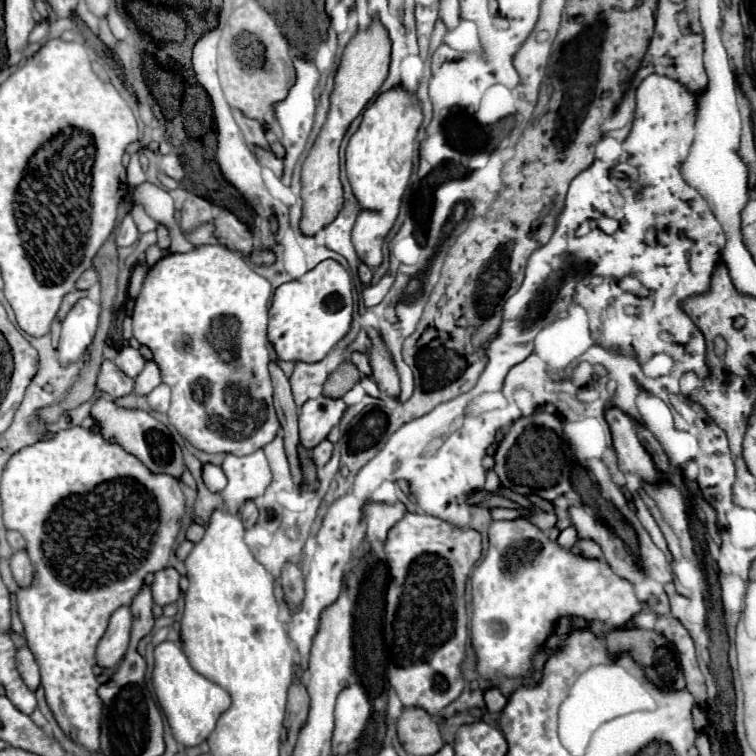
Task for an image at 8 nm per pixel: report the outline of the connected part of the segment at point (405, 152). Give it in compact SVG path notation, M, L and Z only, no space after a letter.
M400 85L392 87L380 93L366 107L362 113L362 123L346 147L346 173L360 207L376 211L376 215L394 217L394 224L400 211L402 195L412 175L414 139L422 119L422 107L416 95L408 93Z

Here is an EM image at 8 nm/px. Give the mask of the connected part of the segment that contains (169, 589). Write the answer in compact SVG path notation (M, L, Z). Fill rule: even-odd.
M168 567L168 569L162 569L156 573L156 579L152 583L152 597L154 601L164 607L164 605L170 605L174 603L178 597L180 597L180 587L178 587L178 581L180 581L180 575L176 569Z

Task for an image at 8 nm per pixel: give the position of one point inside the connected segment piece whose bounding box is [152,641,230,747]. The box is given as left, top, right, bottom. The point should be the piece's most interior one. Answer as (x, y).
(192, 708)

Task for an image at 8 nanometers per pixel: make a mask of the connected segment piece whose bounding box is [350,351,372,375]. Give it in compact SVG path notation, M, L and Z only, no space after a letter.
M354 351L354 353L350 355L350 359L352 359L352 363L354 363L354 365L360 369L360 373L362 373L362 375L370 375L370 373L372 373L370 363L368 363L368 357L366 357L364 353Z

